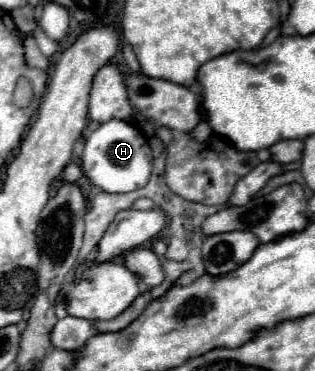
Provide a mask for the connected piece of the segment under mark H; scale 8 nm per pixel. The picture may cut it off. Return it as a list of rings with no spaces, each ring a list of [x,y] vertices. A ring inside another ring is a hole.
[[[125,120],[103,122],[85,140],[81,168],[85,176],[91,180],[91,184],[105,192],[131,192],[135,188],[143,188],[149,180],[151,166],[153,156],[149,154],[147,138]]]

